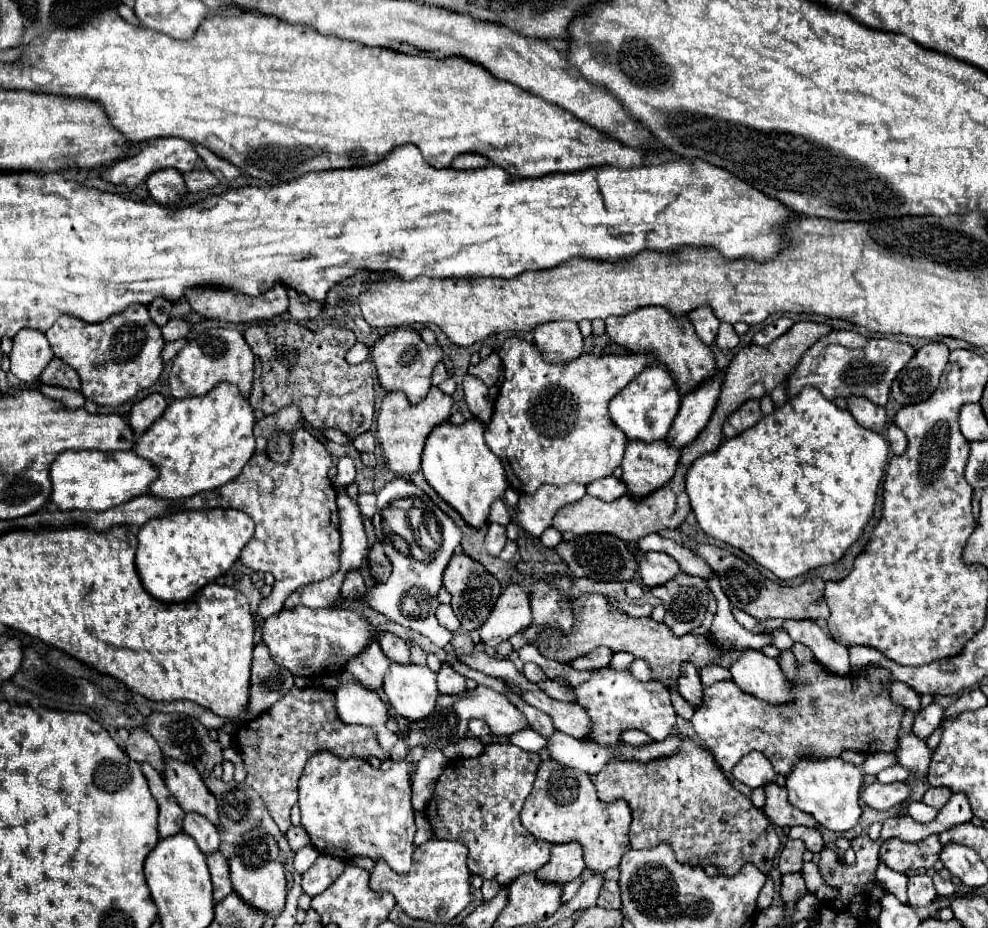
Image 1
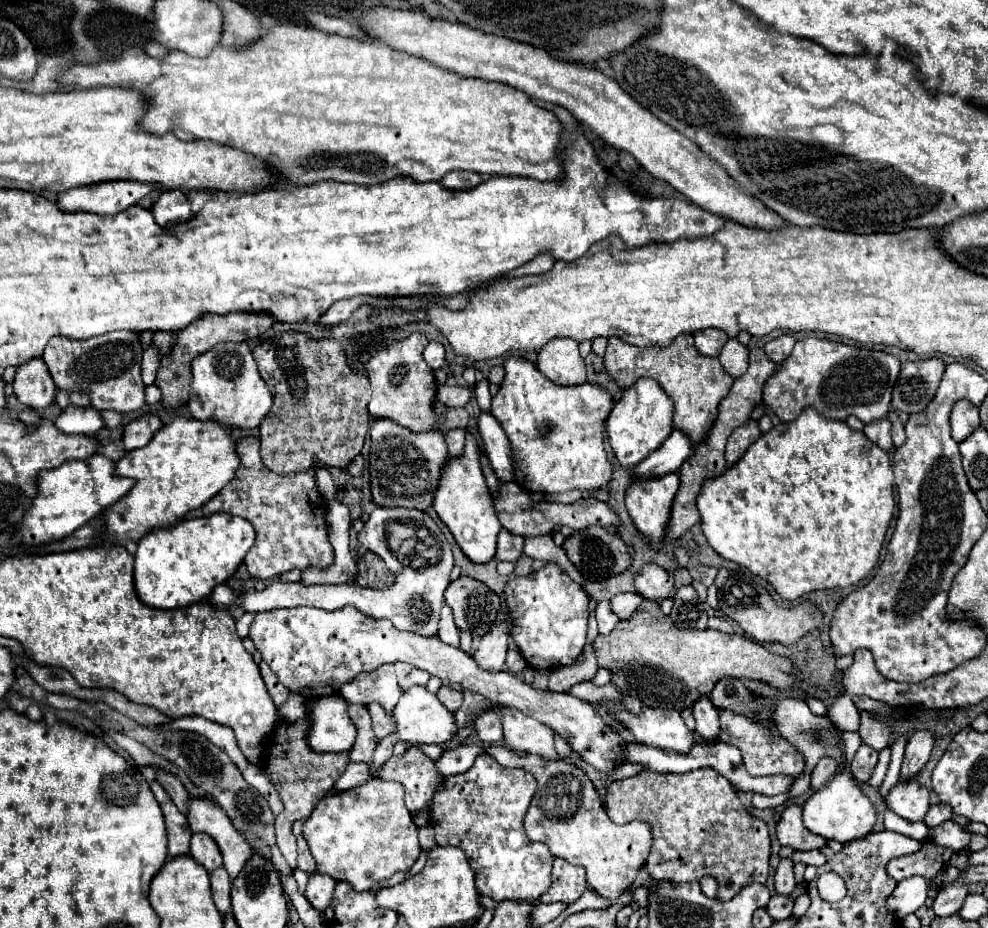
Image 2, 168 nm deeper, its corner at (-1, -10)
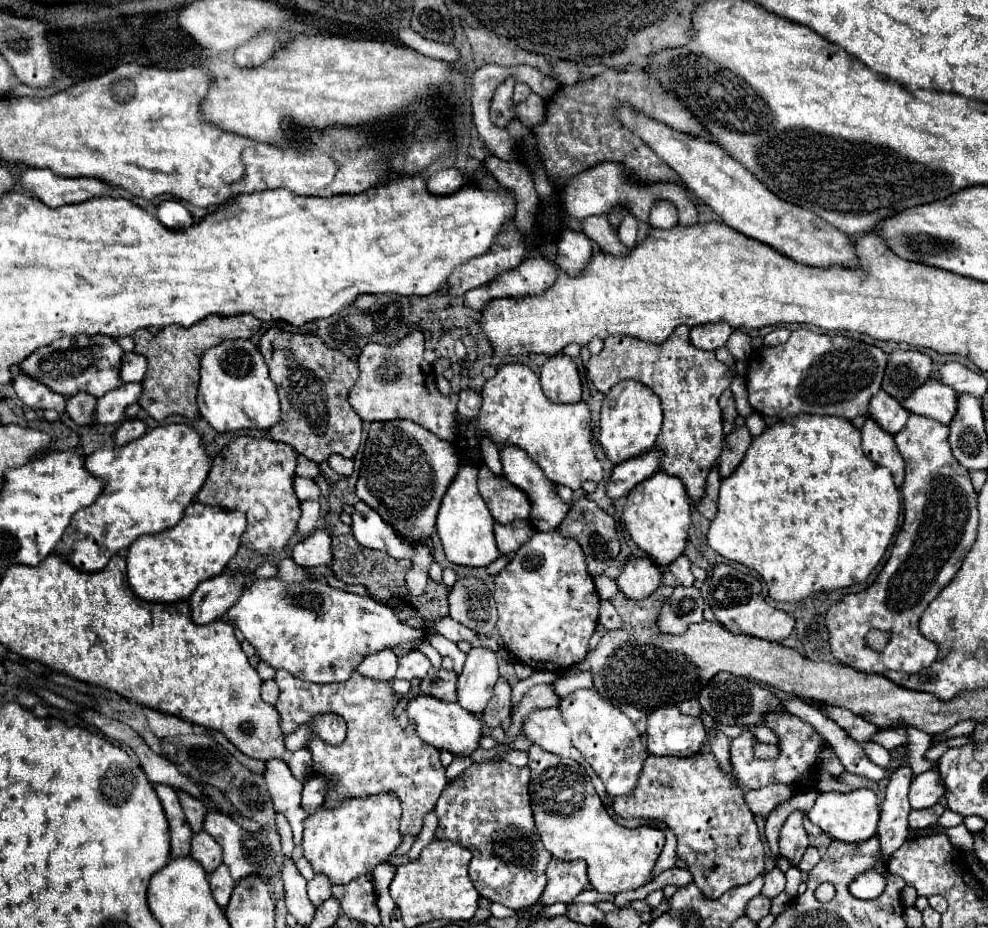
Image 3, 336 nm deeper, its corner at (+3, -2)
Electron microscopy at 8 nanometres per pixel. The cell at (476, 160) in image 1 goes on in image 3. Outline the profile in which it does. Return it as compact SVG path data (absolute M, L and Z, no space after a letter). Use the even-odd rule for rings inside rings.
M442 169L428 179L428 189L436 195L448 195L464 185L464 177L458 169Z

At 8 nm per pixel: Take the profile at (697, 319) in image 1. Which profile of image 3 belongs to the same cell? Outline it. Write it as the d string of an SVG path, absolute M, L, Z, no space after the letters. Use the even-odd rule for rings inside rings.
M706 323L706 325L696 325L690 329L690 341L698 349L716 351L718 347L726 343L730 333L732 333L732 327L728 327L726 323Z

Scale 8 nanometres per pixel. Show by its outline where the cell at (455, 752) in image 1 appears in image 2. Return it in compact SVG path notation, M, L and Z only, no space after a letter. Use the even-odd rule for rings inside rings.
M490 745L486 753L504 767L522 767L536 777L538 791L532 797L530 809L524 819L526 835L530 841L548 845L554 857L562 857L572 865L582 865L586 869L588 885L598 895L610 901L618 899L622 891L626 891L634 883L640 867L648 859L654 839L648 823L632 821L626 825L618 825L610 821L588 775L564 759L548 761L540 759L540 755L516 755L504 745Z

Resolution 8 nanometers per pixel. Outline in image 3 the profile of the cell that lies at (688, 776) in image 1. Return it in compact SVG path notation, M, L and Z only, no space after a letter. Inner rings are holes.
M710 751L696 753L692 757L650 755L644 761L634 791L630 791L628 795L614 797L612 803L614 813L618 813L620 817L652 817L664 821L678 839L678 859L682 859L688 865L694 883L708 899L718 899L728 889L746 885L754 877L764 873L764 847L758 827L754 823L754 815L744 801L744 787L734 783L734 779L722 771L722 767Z

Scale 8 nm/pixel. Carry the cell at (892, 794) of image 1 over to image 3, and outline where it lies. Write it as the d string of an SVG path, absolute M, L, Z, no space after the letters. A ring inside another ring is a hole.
M932 769L932 771L920 773L912 779L912 785L910 785L910 807L912 809L932 807L934 803L940 801L942 795L944 795L944 783L938 771Z

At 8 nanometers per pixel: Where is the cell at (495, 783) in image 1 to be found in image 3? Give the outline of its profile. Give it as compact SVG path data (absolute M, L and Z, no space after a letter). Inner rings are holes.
M498 761L472 763L462 775L448 781L434 807L438 815L436 839L450 839L474 851L470 875L476 891L516 911L538 903L546 887L544 871L552 859L534 829L528 781L528 767Z

